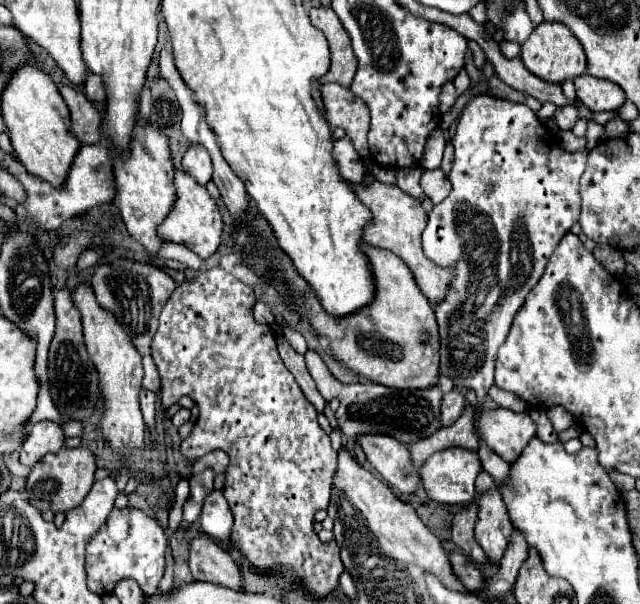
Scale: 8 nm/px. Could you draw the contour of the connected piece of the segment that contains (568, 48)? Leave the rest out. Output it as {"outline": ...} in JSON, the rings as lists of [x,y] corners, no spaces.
{"outline":[[[540,23],[534,31],[532,37],[528,37],[528,41],[522,47],[520,53],[522,63],[526,65],[526,69],[530,73],[534,73],[536,77],[540,77],[546,83],[564,83],[568,79],[576,79],[578,75],[586,73],[586,55],[582,51],[582,45],[576,41],[576,37],[560,23]]]}

